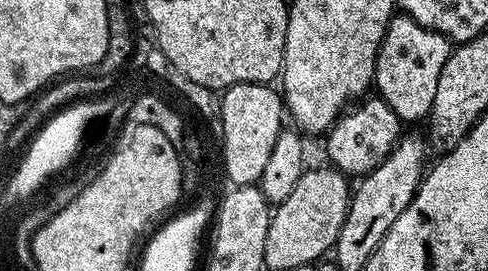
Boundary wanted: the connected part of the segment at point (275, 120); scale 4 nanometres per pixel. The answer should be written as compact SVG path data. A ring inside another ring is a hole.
M236 84L220 93L219 111L222 122L224 175L233 186L256 185L267 166L267 158L275 146L275 138L283 130L282 93L268 84Z

